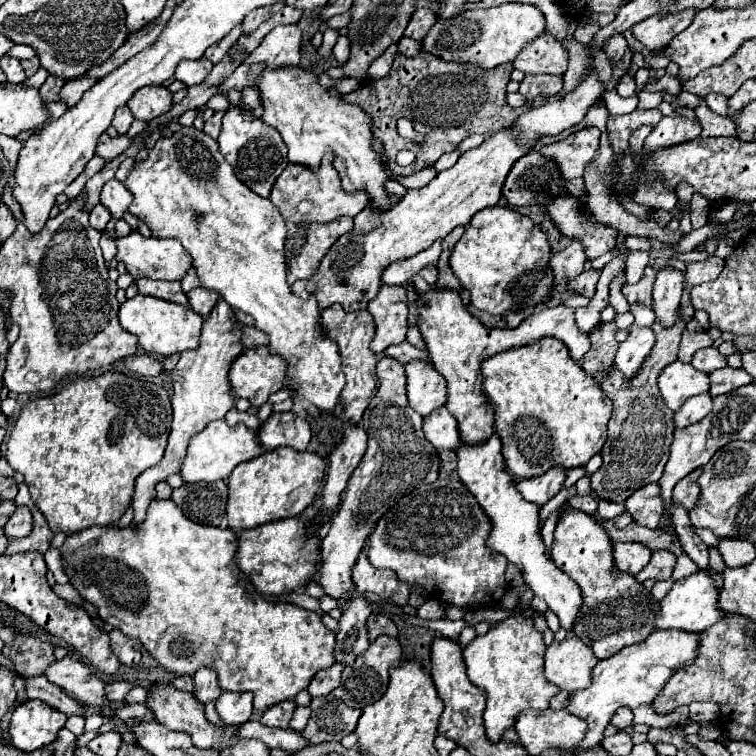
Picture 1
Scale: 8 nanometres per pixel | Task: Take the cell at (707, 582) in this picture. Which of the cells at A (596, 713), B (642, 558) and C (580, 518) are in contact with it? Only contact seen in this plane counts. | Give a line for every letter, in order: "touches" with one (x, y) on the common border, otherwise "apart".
A: touches (677, 628)
B: apart
C: touches (657, 616)

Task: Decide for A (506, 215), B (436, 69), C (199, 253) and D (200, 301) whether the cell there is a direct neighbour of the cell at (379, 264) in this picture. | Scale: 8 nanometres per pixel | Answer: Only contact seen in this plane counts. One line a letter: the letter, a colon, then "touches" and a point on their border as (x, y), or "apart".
A: touches (480, 211)
B: touches (508, 129)
C: touches (306, 298)
D: apart

